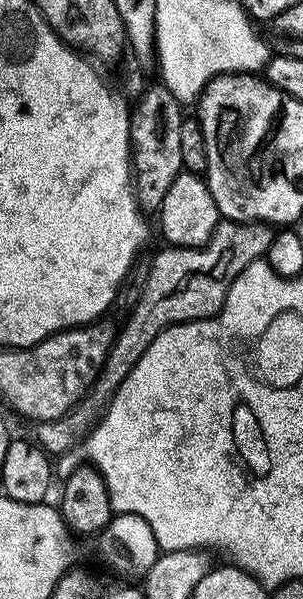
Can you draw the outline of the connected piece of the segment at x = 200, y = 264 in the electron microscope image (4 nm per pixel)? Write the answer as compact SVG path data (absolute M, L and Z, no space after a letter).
M222 220L204 246L165 245L164 250L158 251L148 266L140 299L137 300L132 315L125 320L124 327L121 330L119 327L100 374L92 381L92 387L62 417L41 422L35 427L35 441L40 449L52 456L64 454L76 445L77 449L103 418L116 389L120 387L122 380L126 380L126 376L130 376L134 364L138 364L152 341L170 326L215 319L224 309L224 298L232 287L232 281L250 264L261 261L267 255L273 237L273 227L267 222Z

